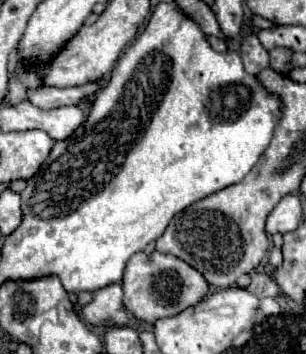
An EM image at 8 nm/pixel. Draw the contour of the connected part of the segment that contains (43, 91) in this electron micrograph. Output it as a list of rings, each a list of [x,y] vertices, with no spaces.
[[[96,82],[84,84],[84,86],[76,86],[76,88],[50,88],[50,86],[42,86],[42,88],[36,88],[36,90],[28,90],[26,96],[38,108],[50,110],[50,108],[66,106],[66,104],[78,104],[86,94],[94,94],[96,90],[98,90]]]

